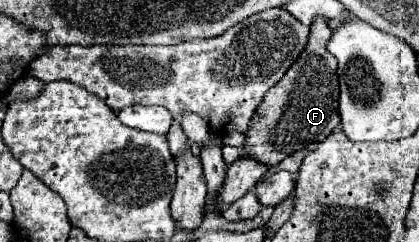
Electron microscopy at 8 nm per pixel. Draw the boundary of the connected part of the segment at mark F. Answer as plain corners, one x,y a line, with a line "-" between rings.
326,18
314,20
310,24
310,36
304,52
292,64
292,68
284,74
284,78
268,90
260,108
256,110
250,132
246,132
246,156
266,164
276,166
286,156
304,150
312,142
322,142
328,138
340,124
338,116
338,74
336,74
336,58
328,52
328,40
332,30

